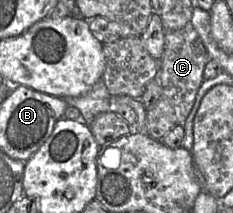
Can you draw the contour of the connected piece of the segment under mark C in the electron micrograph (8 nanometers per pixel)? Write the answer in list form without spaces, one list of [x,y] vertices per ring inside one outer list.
[[[191,22],[180,30],[165,30],[164,52],[157,79],[162,95],[172,104],[178,124],[182,126],[194,105],[197,92],[204,81],[205,66],[210,60],[211,57]]]

